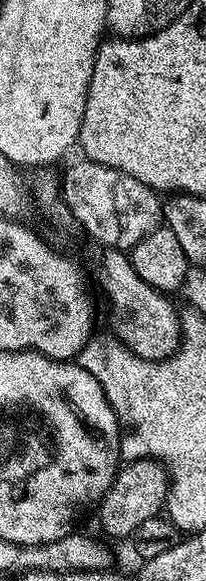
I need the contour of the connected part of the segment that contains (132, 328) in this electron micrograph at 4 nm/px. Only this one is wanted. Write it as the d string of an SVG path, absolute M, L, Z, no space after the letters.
M107 249L104 257L99 261L99 285L103 288L105 296L111 300L111 309L115 314L111 317L111 329L114 340L120 341L133 355L137 355L146 361L163 361L166 357L171 357L179 349L179 318L180 310L175 310L172 298L165 293L159 293L137 271L133 271L131 258L126 252L118 249Z

